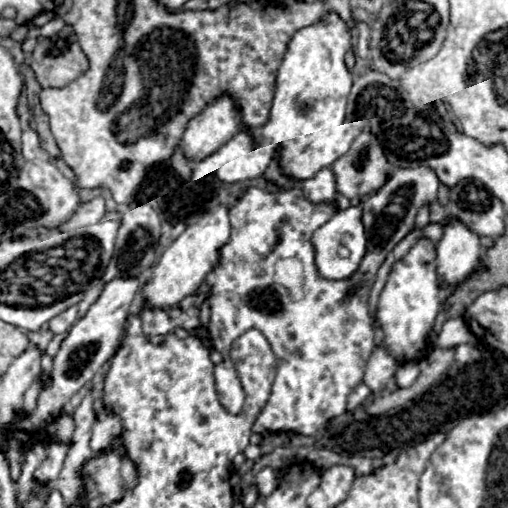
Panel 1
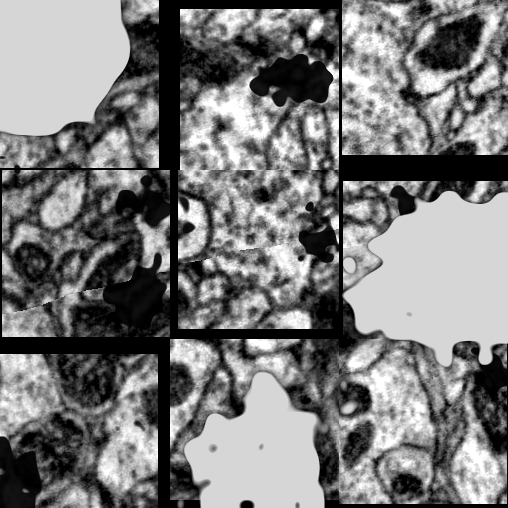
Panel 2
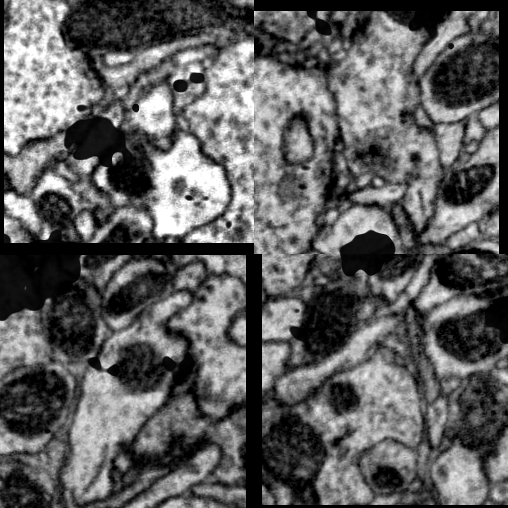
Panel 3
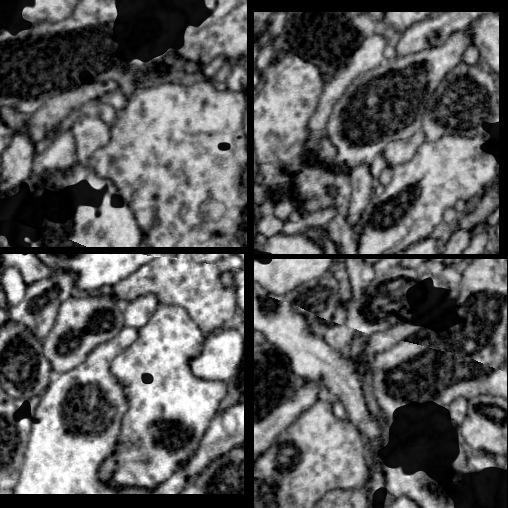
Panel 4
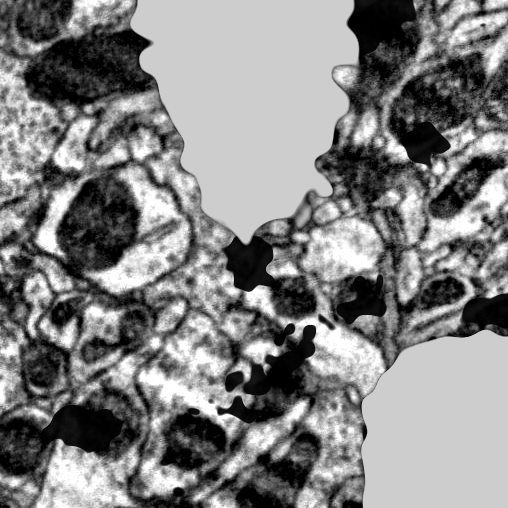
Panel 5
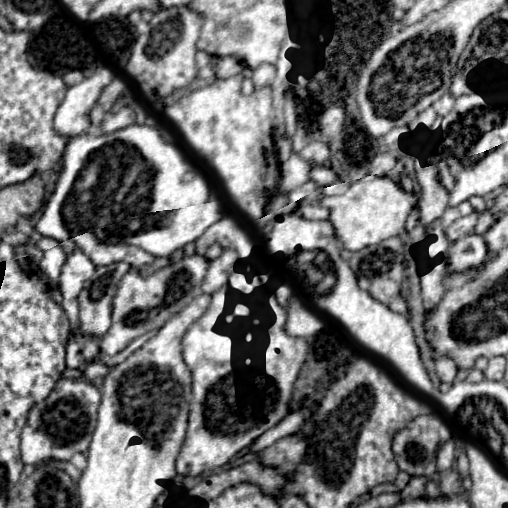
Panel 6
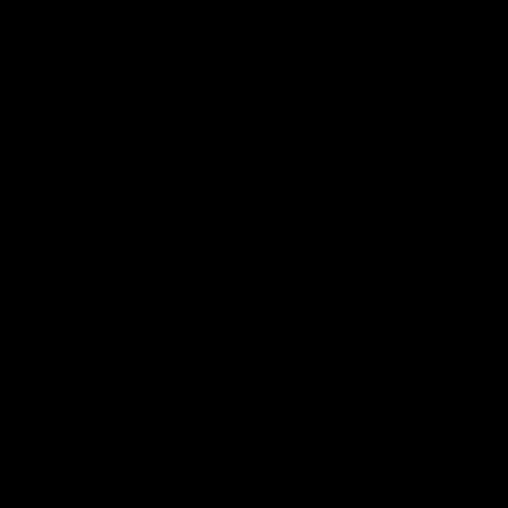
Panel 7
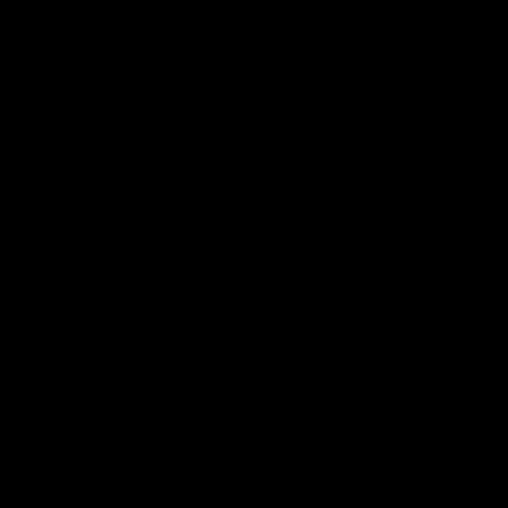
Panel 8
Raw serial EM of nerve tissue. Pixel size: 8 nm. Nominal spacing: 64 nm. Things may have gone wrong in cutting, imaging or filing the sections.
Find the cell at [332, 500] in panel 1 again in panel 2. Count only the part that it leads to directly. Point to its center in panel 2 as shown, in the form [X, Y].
[225, 26]

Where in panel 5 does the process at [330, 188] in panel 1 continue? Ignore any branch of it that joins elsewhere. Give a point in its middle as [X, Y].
[167, 320]

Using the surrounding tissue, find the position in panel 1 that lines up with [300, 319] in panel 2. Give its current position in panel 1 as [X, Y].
[225, 173]

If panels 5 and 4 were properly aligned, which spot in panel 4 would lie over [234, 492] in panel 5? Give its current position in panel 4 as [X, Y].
[208, 486]

